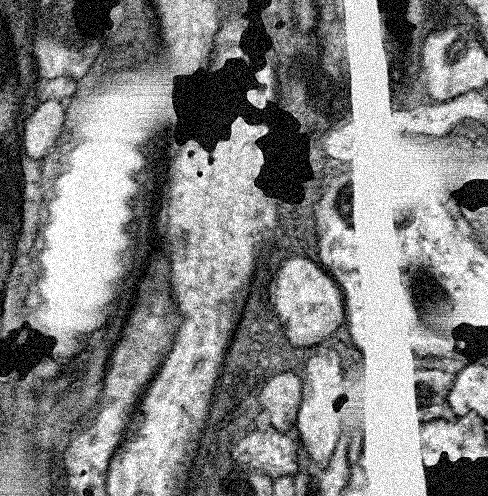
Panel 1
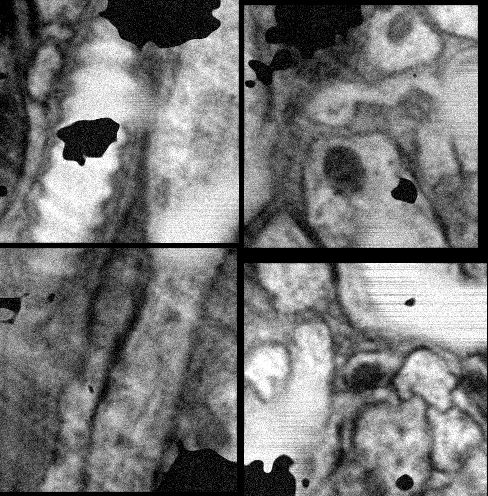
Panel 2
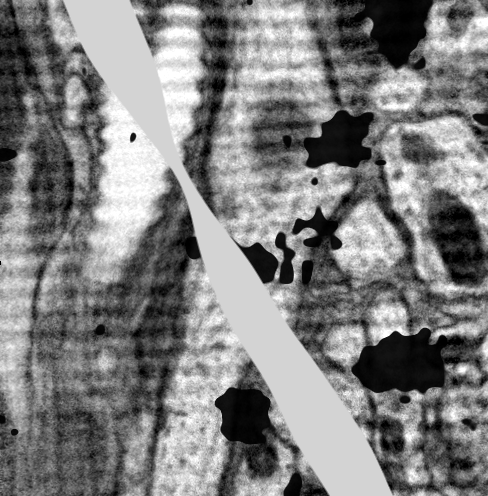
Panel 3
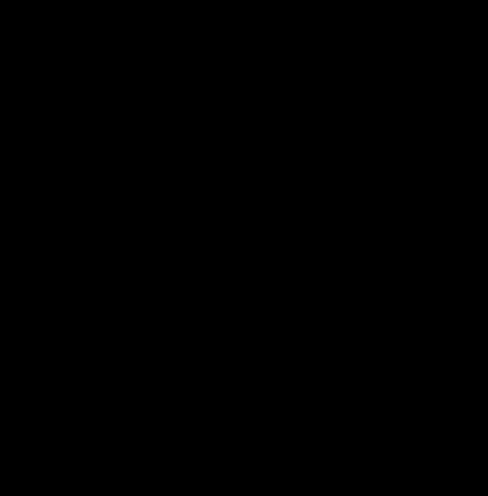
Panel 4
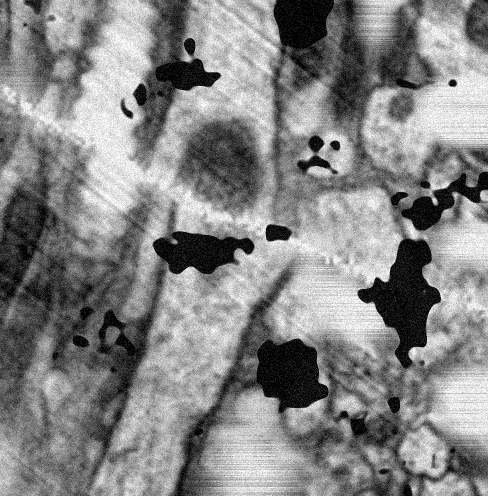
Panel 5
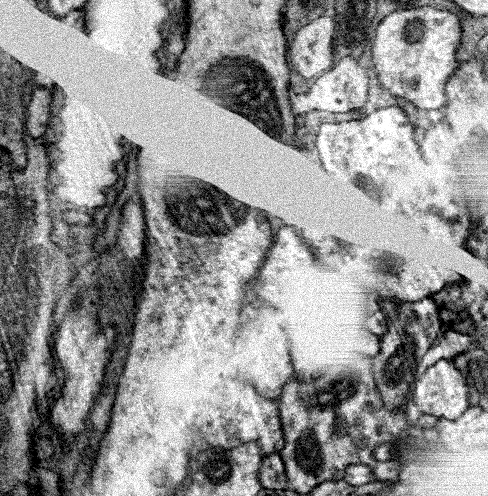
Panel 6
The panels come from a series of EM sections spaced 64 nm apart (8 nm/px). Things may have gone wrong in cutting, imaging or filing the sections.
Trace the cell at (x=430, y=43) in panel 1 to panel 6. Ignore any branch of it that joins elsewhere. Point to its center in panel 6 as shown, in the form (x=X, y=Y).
(x=414, y=49)

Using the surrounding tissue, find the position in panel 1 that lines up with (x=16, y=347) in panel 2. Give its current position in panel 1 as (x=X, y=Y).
(x=23, y=403)

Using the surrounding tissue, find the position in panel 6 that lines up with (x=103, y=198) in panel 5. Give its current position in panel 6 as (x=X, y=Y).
(x=76, y=194)

